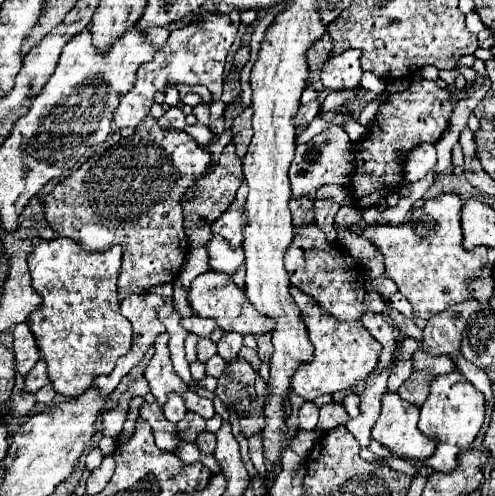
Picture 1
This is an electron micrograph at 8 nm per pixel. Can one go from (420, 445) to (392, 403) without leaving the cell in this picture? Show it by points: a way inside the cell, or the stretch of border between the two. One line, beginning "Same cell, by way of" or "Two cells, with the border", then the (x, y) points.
Same cell, by way of (409, 435)

